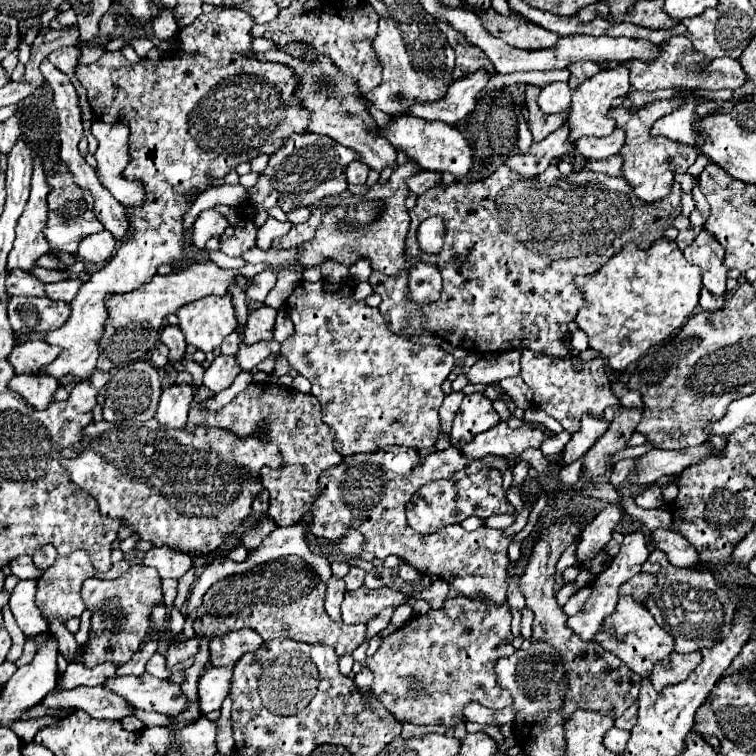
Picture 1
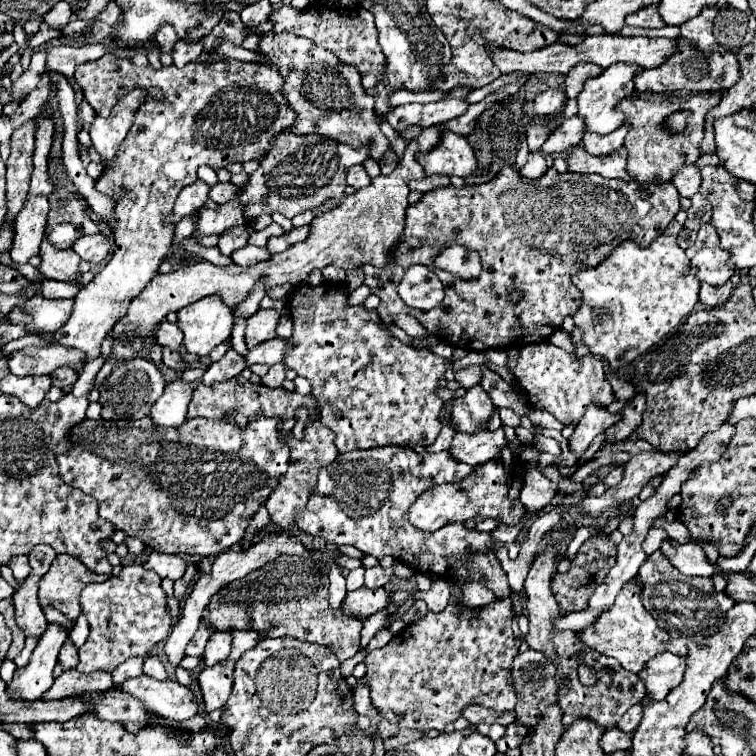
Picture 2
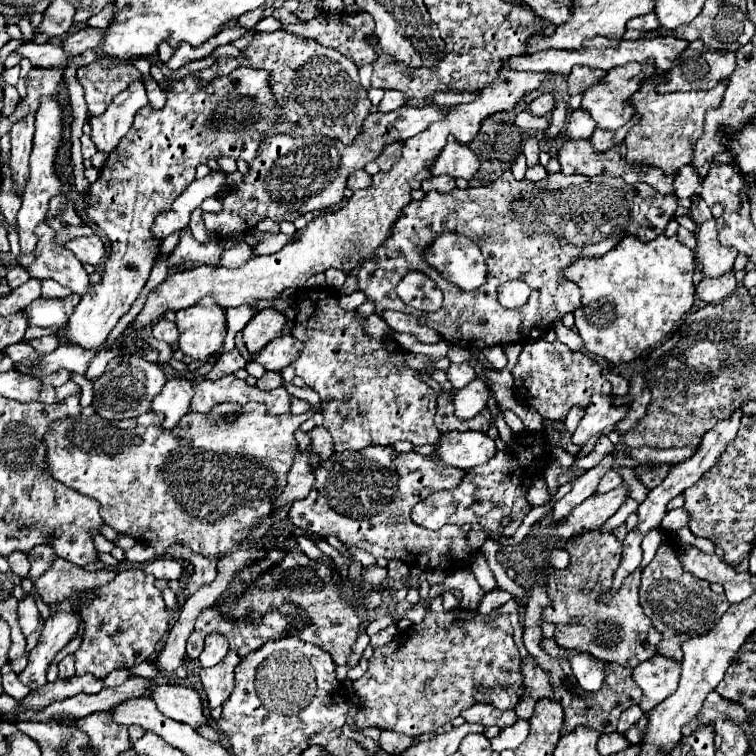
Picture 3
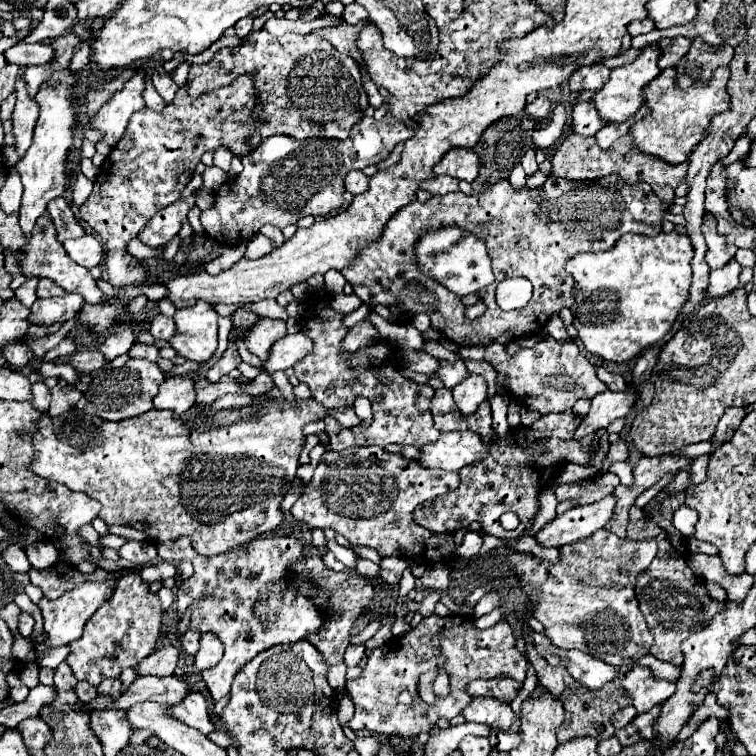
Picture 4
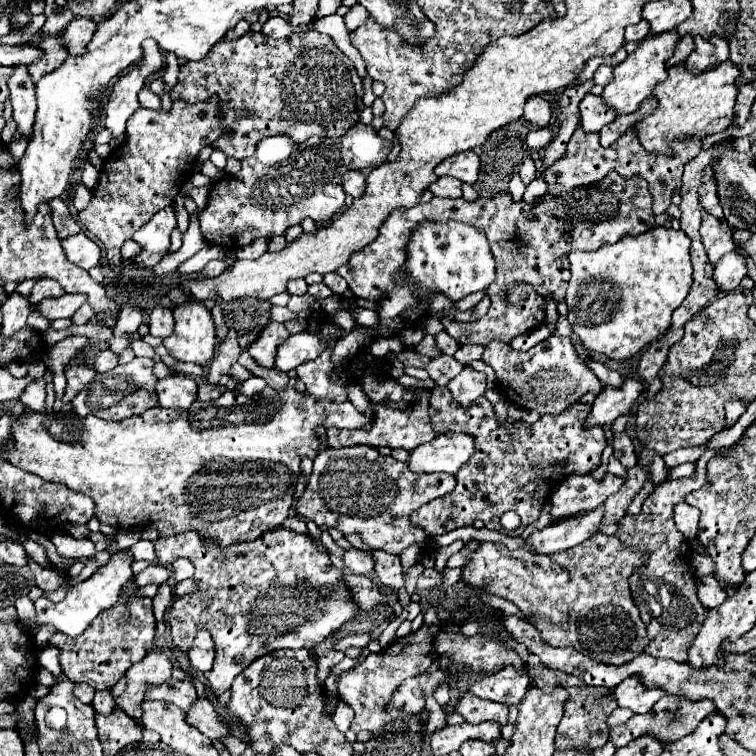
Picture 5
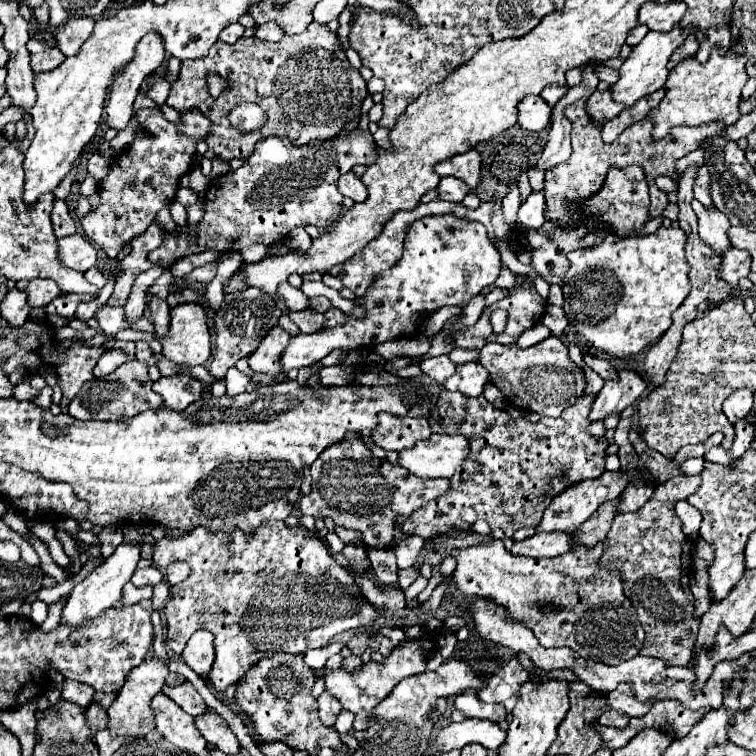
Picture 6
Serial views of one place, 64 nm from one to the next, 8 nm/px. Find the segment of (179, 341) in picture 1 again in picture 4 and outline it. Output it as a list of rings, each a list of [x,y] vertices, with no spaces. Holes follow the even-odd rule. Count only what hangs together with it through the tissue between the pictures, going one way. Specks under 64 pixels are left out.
[[[154,314],[152,322],[150,322],[150,334],[154,338],[162,338],[162,340],[170,340],[172,332],[176,332],[174,328],[174,320],[170,316],[164,314]]]

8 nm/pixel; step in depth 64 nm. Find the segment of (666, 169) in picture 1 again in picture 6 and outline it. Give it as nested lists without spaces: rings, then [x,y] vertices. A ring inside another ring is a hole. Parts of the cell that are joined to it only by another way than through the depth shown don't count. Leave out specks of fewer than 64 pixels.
[[[718,46],[712,48],[710,58],[704,64],[700,64],[694,54],[684,58],[670,72],[668,82],[666,82],[664,98],[648,114],[648,118],[654,122],[654,134],[652,136],[656,140],[660,140],[676,124],[696,126],[700,122],[716,120],[716,116],[720,116],[728,126],[734,124],[740,118],[738,102],[740,102],[740,96],[742,96],[742,88],[744,88],[744,84],[748,80],[748,74],[746,74],[744,66],[746,66],[746,56],[734,54],[732,50],[728,50],[726,54],[720,54]]]

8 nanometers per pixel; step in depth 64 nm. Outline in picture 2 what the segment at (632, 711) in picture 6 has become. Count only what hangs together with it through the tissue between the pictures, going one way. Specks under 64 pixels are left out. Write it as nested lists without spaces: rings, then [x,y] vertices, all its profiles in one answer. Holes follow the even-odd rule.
[[[662,652],[646,662],[638,672],[640,680],[646,686],[646,692],[652,700],[664,700],[672,688],[682,682],[686,668],[686,658],[670,652]]]

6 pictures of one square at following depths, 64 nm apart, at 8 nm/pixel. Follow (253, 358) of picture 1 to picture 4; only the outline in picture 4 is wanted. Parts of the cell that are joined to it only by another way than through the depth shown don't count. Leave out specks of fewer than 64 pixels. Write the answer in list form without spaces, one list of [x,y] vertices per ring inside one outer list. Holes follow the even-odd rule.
[[[302,332],[288,334],[272,346],[272,356],[270,360],[264,362],[264,368],[268,372],[292,368],[296,362],[300,362],[310,352],[312,352],[312,340],[306,334]]]

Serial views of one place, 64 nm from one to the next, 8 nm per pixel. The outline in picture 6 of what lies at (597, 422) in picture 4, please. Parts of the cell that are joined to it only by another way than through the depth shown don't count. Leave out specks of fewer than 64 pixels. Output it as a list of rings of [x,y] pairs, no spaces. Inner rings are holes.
[[[618,368],[616,380],[606,380],[602,390],[596,396],[596,402],[590,412],[590,420],[604,420],[614,412],[622,412],[626,406],[632,406],[644,392],[646,380],[634,370]]]

